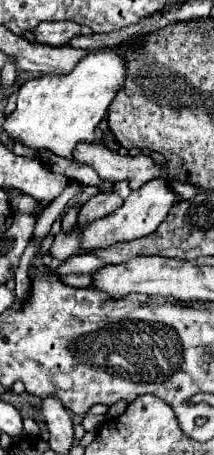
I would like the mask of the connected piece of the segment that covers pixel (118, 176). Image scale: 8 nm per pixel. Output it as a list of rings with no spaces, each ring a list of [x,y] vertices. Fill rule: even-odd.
[[[91,142],[91,144],[79,144],[75,146],[75,152],[71,156],[79,164],[91,166],[103,182],[121,182],[129,180],[131,190],[141,188],[145,182],[153,178],[167,178],[167,174],[161,172],[161,166],[153,164],[149,156],[119,156],[117,152],[109,150],[105,144]]]

